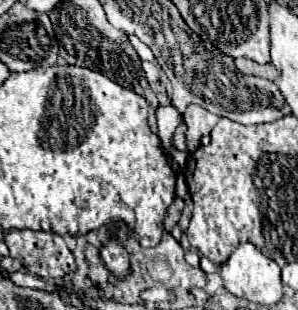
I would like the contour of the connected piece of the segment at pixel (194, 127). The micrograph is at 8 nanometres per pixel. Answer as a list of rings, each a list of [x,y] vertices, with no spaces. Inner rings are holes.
[[[188,105],[184,111],[184,125],[186,125],[186,145],[194,153],[200,147],[200,139],[204,135],[210,135],[214,125],[218,123],[218,115],[198,107],[198,105]]]

